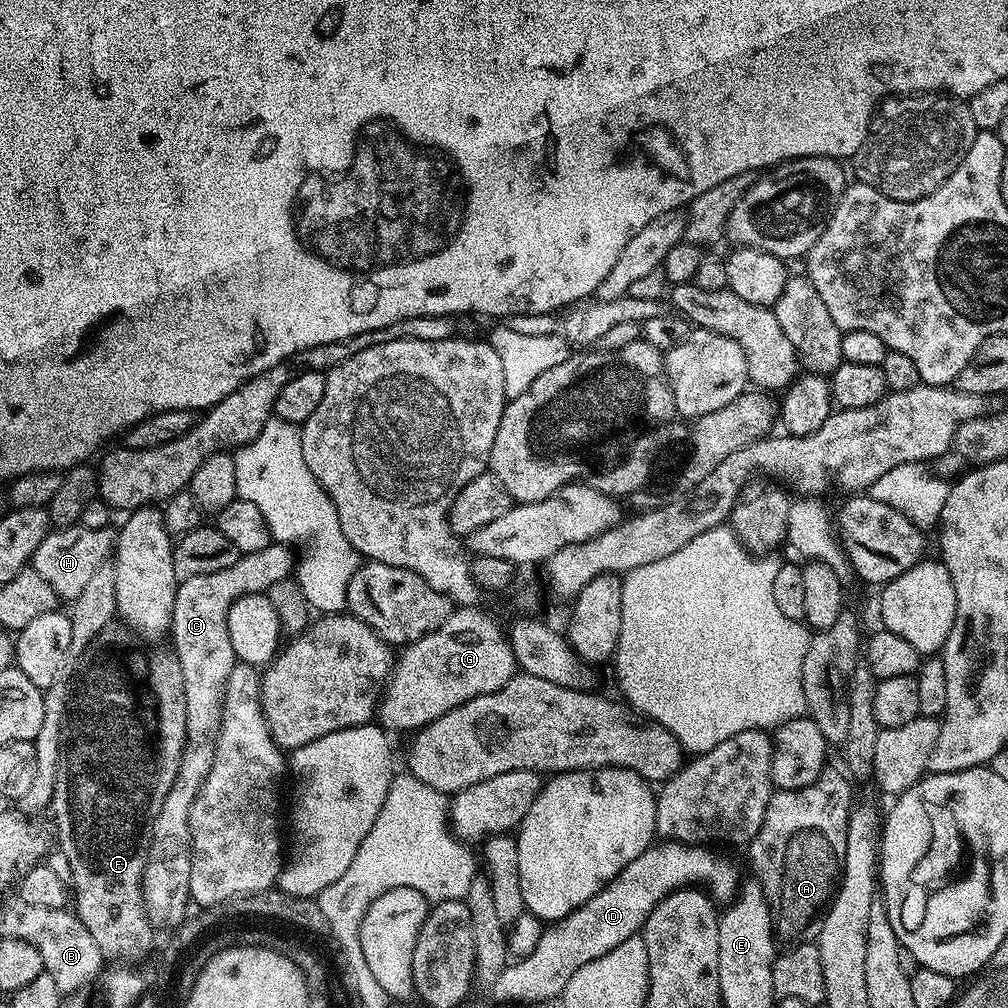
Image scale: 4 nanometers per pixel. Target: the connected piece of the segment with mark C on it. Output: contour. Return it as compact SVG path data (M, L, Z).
M270 543L262 550L254 550L240 555L234 566L226 566L226 570L218 570L214 574L198 574L198 578L186 578L176 585L176 597L172 607L171 651L176 653L182 666L182 682L186 682L186 738L184 753L178 766L178 774L162 802L162 810L158 810L158 818L154 818L154 834L150 842L150 854L146 862L146 870L142 882L144 909L153 929L175 929L189 915L190 909L190 874L192 873L192 831L190 830L190 812L200 792L202 782L206 782L206 774L210 774L210 766L214 766L216 753L216 736L220 733L222 710L224 709L224 691L230 678L230 670L238 663L234 654L234 646L230 646L230 630L228 615L230 606L240 596L258 596L267 593L274 582L289 579L294 572L294 552L289 545Z

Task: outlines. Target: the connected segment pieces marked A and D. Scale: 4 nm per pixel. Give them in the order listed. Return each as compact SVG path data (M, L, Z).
M825 766L822 774L810 786L798 792L773 791L766 806L766 818L758 834L747 845L748 860L752 863L755 883L762 886L772 915L772 931L775 939L784 946L811 944L819 937L822 922L826 918L832 899L840 886L846 854L846 830L854 807L853 781L843 767Z
M663 841L652 845L638 858L632 859L594 898L588 900L582 907L576 908L566 918L547 925L541 931L539 942L534 950L528 956L511 961L495 982L489 985L488 992L490 992L491 1000L496 1004L512 1002L542 1004L554 999L557 1001L563 997L566 984L570 982L570 978L578 969L581 969L587 962L602 957L615 946L621 945L626 938L637 935L643 929L646 918L656 908L656 904L680 888L699 886L705 888L709 895L719 903L731 901L740 885L738 872L728 867L711 852L713 852L711 849L704 846L679 844L676 841Z

